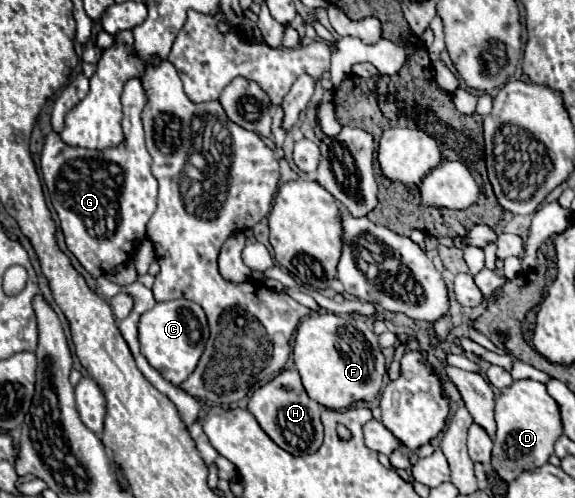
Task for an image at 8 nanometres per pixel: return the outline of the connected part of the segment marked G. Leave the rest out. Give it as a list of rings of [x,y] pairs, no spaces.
[[[138,76],[130,78],[124,84],[124,92],[122,92],[124,142],[120,146],[104,148],[104,150],[88,150],[88,148],[68,146],[66,142],[60,140],[58,132],[50,132],[42,148],[40,168],[42,168],[42,176],[50,192],[52,206],[56,208],[60,216],[60,226],[66,238],[66,246],[78,258],[78,262],[96,278],[132,258],[142,238],[146,238],[146,224],[156,210],[158,182],[150,172],[152,158],[144,146],[144,128],[142,128],[142,110],[146,102],[148,102],[148,94],[144,90],[142,78]]]

